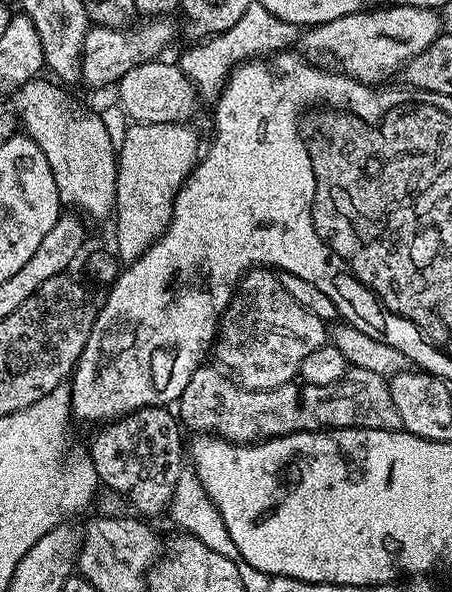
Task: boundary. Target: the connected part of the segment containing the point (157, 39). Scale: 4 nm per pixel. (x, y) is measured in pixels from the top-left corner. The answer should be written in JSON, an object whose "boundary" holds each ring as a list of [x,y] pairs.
{"boundary":[[[145,18],[127,28],[90,27],[89,33],[83,38],[81,51],[81,80],[89,83],[93,88],[105,88],[116,85],[118,80],[140,64],[149,60],[156,60],[161,52],[173,40],[173,35],[179,28],[173,25],[169,18]]]}

